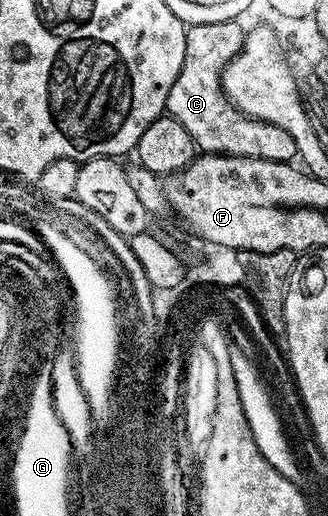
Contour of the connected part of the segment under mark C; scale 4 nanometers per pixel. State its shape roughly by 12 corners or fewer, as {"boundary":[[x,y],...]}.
{"boundary":[[239,21],[187,27],[167,113],[209,154],[292,162],[274,124],[241,114],[224,69]]}

